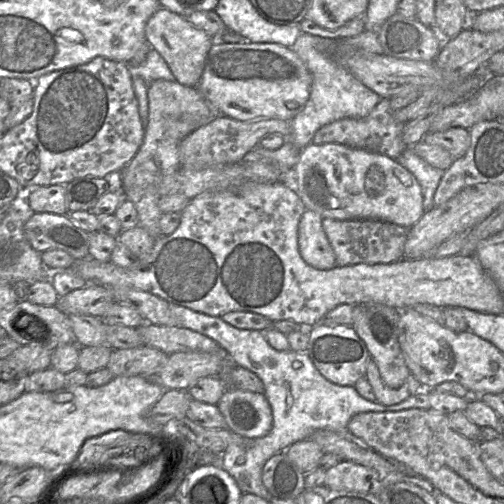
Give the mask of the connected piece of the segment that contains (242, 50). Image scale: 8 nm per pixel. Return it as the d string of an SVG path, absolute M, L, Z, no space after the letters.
M214 41L196 88L216 114L239 121L259 117L292 121L307 103L311 84L309 70L289 47Z

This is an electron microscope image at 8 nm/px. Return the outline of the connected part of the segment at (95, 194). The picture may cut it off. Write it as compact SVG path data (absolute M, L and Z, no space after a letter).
M77 178L65 185L69 212L91 211L105 193L110 192L110 183L105 178Z

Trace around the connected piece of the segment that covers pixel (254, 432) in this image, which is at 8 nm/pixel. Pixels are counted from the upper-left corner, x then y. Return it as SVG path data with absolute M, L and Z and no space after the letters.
M228 387L217 406L227 428L241 437L263 437L272 428L272 410L264 393Z

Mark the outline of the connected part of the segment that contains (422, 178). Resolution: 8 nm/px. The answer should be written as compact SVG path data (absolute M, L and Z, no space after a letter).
M412 146L406 147L396 160L407 168L420 184L424 212L431 210L434 207L435 191L445 171L429 165L413 151Z

